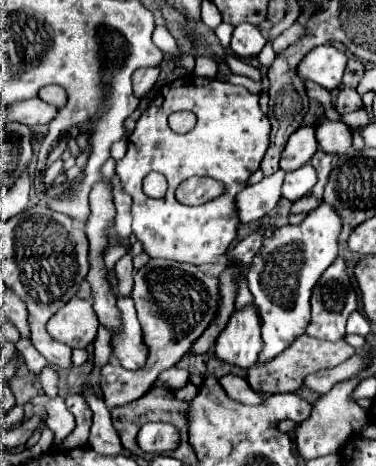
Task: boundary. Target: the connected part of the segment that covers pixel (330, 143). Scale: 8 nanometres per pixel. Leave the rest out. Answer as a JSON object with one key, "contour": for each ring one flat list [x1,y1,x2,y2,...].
{"contour":[[338,121,316,123,316,137,320,141,320,147,330,155,346,155,352,147,350,127]]}

